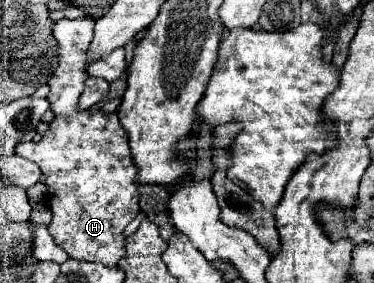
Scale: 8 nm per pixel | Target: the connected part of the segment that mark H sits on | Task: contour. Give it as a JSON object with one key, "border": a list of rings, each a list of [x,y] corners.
{"border":[[[80,16],[80,18],[74,18],[74,20],[68,20],[68,18],[62,18],[62,20],[58,20],[58,22],[54,22],[54,28],[52,28],[52,36],[56,38],[56,42],[58,42],[58,68],[54,70],[54,74],[52,74],[52,78],[48,80],[48,86],[50,86],[50,94],[48,94],[48,102],[50,102],[50,110],[56,114],[56,120],[52,122],[52,126],[50,126],[50,130],[42,136],[42,142],[26,142],[26,144],[18,144],[16,146],[16,152],[20,154],[20,156],[24,156],[24,158],[28,158],[28,160],[34,160],[40,168],[42,168],[42,172],[44,172],[44,176],[46,176],[46,196],[50,198],[48,200],[48,206],[50,206],[50,210],[52,210],[52,214],[54,214],[54,218],[52,218],[52,224],[48,226],[48,232],[52,234],[52,238],[54,238],[54,242],[60,246],[60,248],[64,248],[66,252],[68,252],[68,256],[70,258],[74,258],[74,260],[84,260],[84,262],[94,262],[94,264],[104,264],[104,266],[116,266],[118,264],[118,260],[122,258],[122,254],[124,254],[124,236],[122,236],[122,232],[124,232],[124,228],[138,216],[138,212],[140,212],[140,208],[138,208],[138,184],[134,182],[134,178],[136,178],[136,166],[134,166],[134,162],[132,162],[132,154],[130,154],[130,146],[128,146],[128,136],[126,136],[126,132],[122,130],[122,126],[120,126],[120,122],[118,122],[118,116],[116,114],[104,114],[102,110],[78,110],[78,96],[82,94],[82,90],[84,90],[84,82],[86,82],[86,60],[88,60],[88,46],[90,46],[90,42],[92,42],[92,30],[94,30],[94,20],[92,18],[88,18],[88,16]]]}

